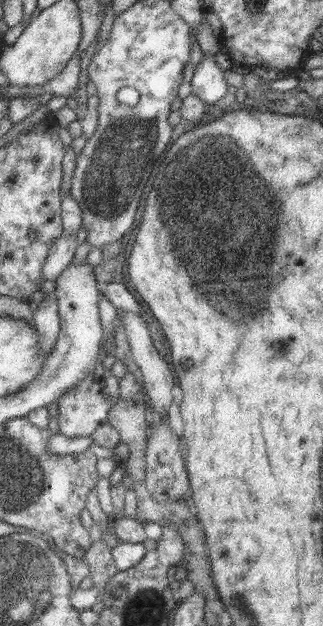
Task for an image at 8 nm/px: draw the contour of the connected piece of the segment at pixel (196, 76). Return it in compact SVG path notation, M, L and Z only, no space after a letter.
M217 53L203 54L203 60L197 65L192 77L192 94L199 97L206 106L217 104L229 93L223 69L215 61Z

